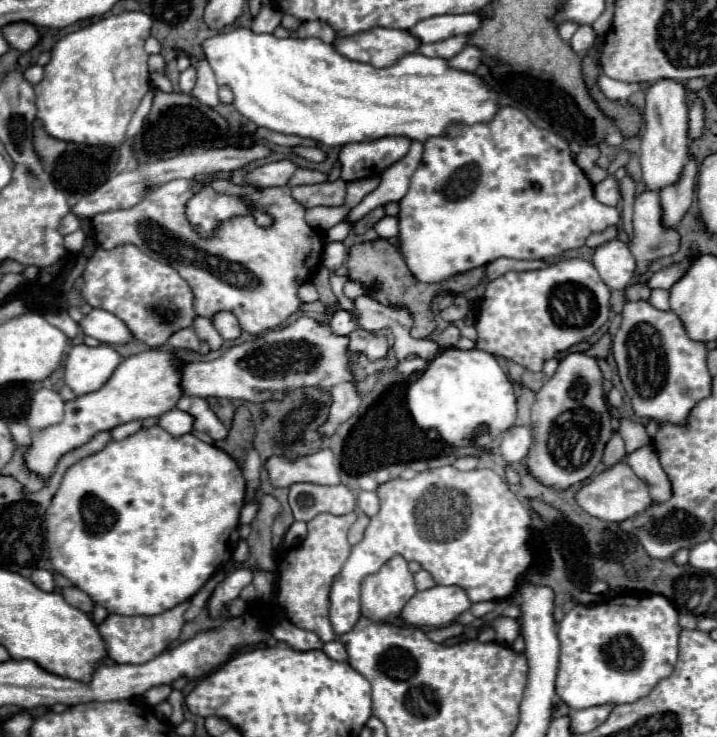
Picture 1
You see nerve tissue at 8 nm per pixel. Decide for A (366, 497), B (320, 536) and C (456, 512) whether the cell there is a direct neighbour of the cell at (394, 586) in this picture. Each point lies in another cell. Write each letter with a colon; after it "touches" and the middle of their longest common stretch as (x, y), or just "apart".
A: apart
B: apart
C: touches (376, 572)

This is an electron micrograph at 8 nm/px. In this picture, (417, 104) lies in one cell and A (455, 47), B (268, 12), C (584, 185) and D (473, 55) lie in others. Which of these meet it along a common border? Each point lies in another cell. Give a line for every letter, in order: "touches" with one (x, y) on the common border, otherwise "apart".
A: touches (432, 56)
B: touches (261, 33)
C: touches (464, 124)
D: touches (458, 68)

